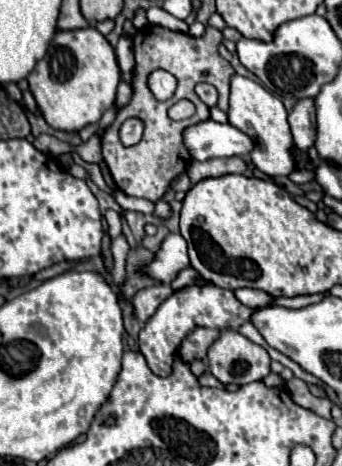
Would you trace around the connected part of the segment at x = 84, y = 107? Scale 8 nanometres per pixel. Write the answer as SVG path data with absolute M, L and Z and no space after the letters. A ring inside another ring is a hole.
M95 26L79 30L57 30L45 58L39 60L33 72L27 76L29 88L45 120L53 128L67 132L77 132L87 124L99 122L101 114L115 102L119 80L121 70L115 50Z

